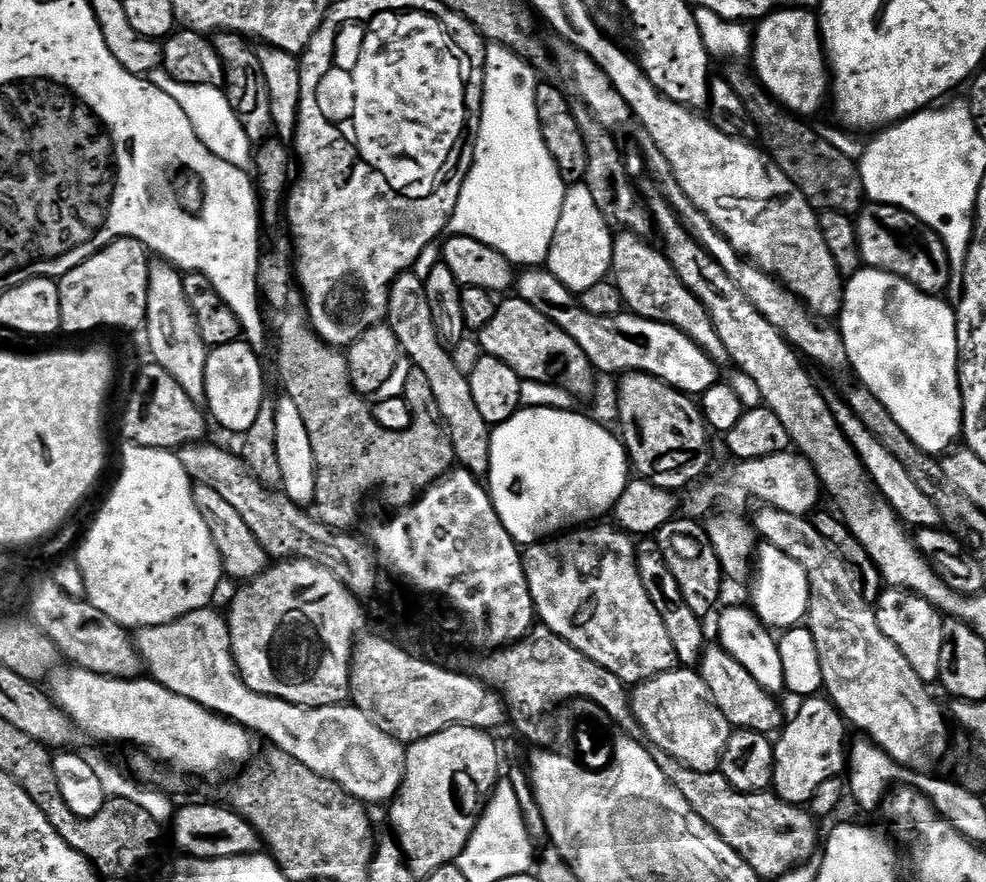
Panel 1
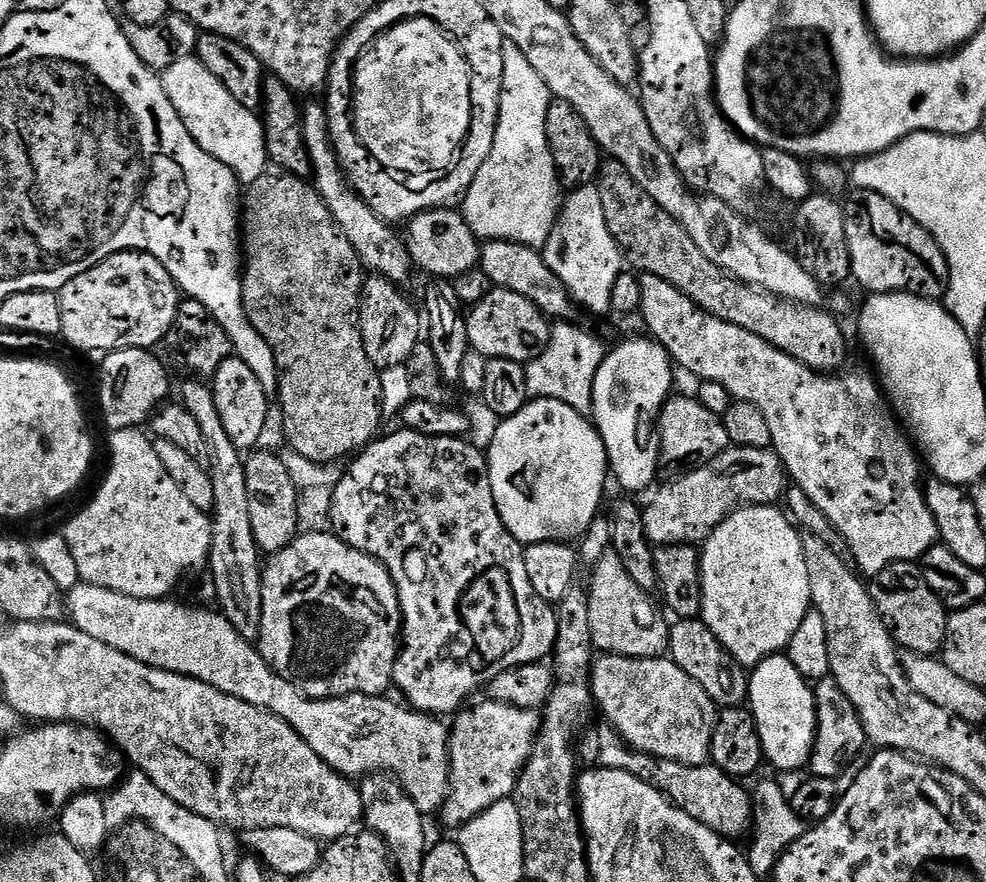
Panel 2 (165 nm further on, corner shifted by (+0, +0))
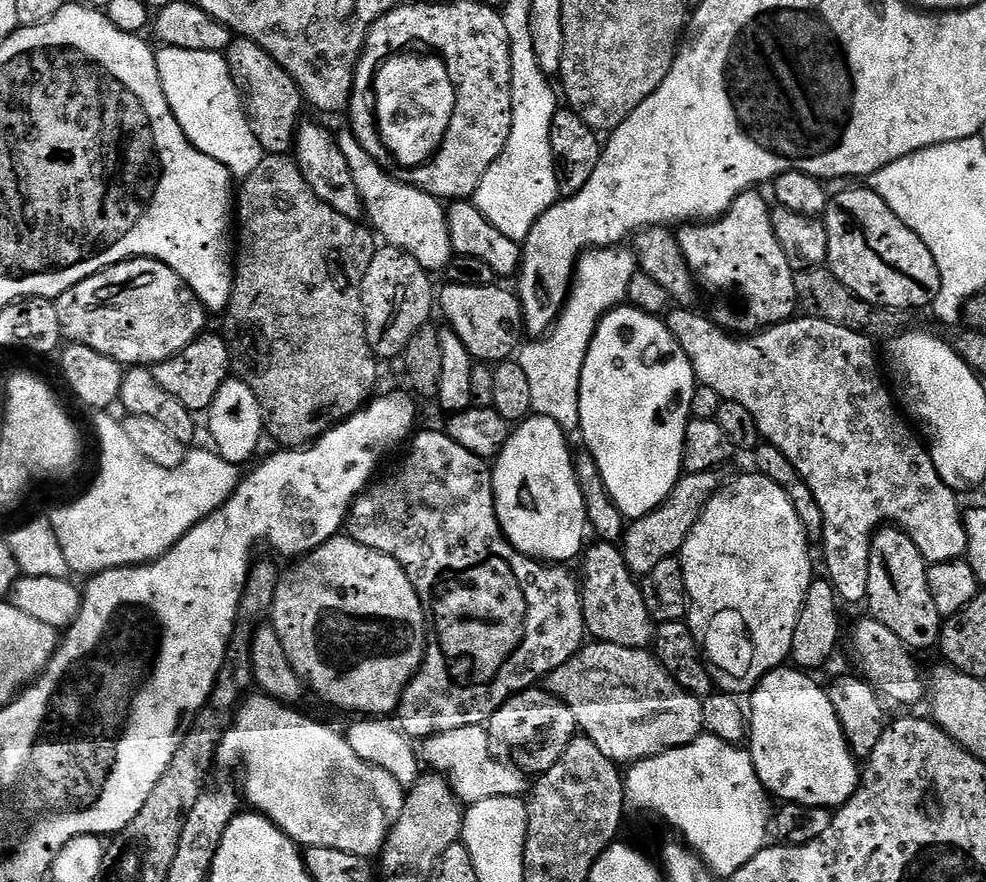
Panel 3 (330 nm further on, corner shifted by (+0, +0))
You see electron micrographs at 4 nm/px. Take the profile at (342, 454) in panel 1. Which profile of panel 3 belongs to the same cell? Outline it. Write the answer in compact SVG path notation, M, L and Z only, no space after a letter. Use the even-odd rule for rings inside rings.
M265 155L264 160L258 162L257 168L250 175L243 177L241 184L244 185L241 188L239 185L238 199L234 204L234 216L238 221L238 247L234 252L235 280L230 302L222 316L224 319L222 335L228 343L235 379L246 382L246 386L254 390L254 398L258 398L258 406L264 415L265 433L269 437L272 435L280 443L277 445L285 449L306 448L313 444L323 432L329 432L334 425L343 422L347 416L360 411L373 395L372 387L376 384L378 357L370 350L366 338L366 322L360 287L362 278L366 278L366 270L376 253L378 240L371 227L350 218L342 218L338 210L330 210L330 206L326 206L326 202L322 202L322 198L318 198L318 194L310 190L306 178L302 178L302 170L298 170L295 159L291 155Z

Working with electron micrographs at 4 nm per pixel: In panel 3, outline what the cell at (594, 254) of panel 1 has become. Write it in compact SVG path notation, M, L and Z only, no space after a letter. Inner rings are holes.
M631 247L589 248L576 261L568 301L564 303L560 317L545 335L528 342L532 344L525 343L519 349L518 363L530 385L532 412L558 422L566 434L576 434L580 430L582 366L586 362L596 327L606 313L627 301L630 278L634 278L636 271L636 253Z

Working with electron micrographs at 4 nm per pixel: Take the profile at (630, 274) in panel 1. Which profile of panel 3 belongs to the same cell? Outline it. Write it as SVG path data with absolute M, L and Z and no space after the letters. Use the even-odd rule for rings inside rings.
M684 306L677 307L675 310L667 313L666 323L668 329L672 332L672 337L679 342L682 350L690 358L697 381L703 387L714 390L714 394L718 394L721 401L738 402L738 406L744 407L754 417L754 422L758 422L761 437L767 443L778 446L778 450L782 450L782 454L786 454L786 458L790 458L794 470L798 470L798 474L802 474L806 486L810 486L810 494L814 494L814 502L818 502L818 507L821 508L822 518L824 519L822 547L824 547L824 568L828 571L825 572L826 579L832 583L832 589L836 591L837 597L845 605L847 605L846 603L863 605L867 601L872 535L881 526L889 524L901 528L912 539L914 546L918 546L918 550L929 564L958 560L967 553L968 539L966 538L966 530L962 519L962 507L960 508L959 502L956 501L959 500L957 493L953 492L950 486L946 486L946 482L942 482L942 478L932 461L931 451L922 443L921 437L919 435L916 435L917 437L912 436L911 430L908 429L909 421L902 415L894 396L892 400L891 394L888 393L889 385L886 380L886 385L884 385L884 380L880 377L882 364L881 361L880 364L876 361L876 348L872 345L875 343L869 337L858 334L854 330L846 330L846 326L834 326L834 322L826 322L817 316L800 314L793 319L784 321L782 324L773 324L771 328L766 328L762 332L755 333L747 338L741 338L735 334L725 332L707 315L699 316L698 313L692 312L696 310L689 310Z

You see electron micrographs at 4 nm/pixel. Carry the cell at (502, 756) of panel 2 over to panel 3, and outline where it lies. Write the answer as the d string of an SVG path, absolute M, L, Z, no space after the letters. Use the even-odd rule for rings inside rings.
M529 690L512 696L488 719L487 729L497 741L505 740L512 748L536 748L518 760L519 767L528 774L550 770L578 734L574 714L562 700L547 690Z

